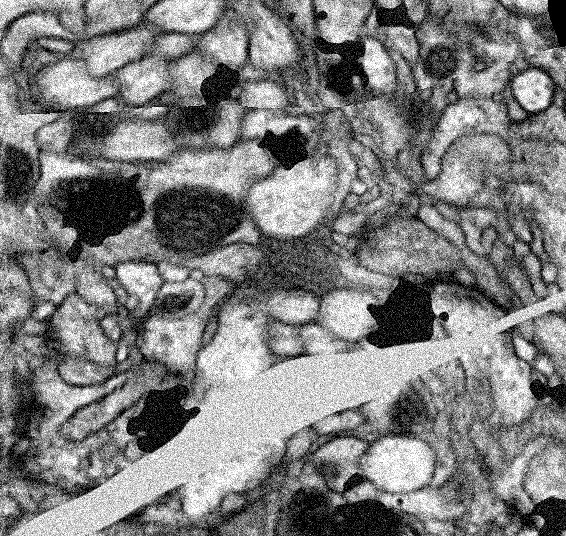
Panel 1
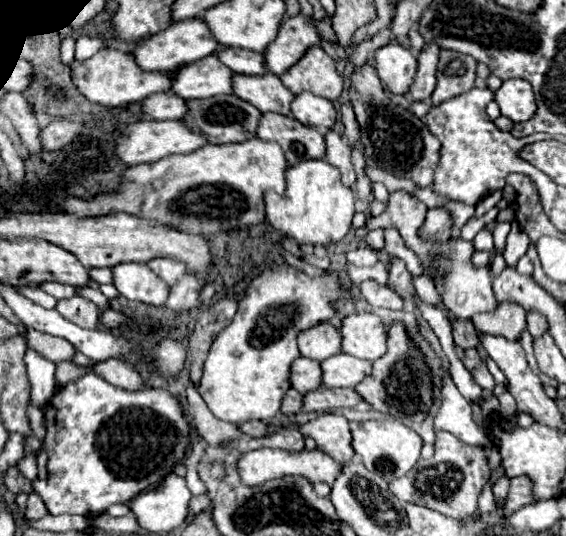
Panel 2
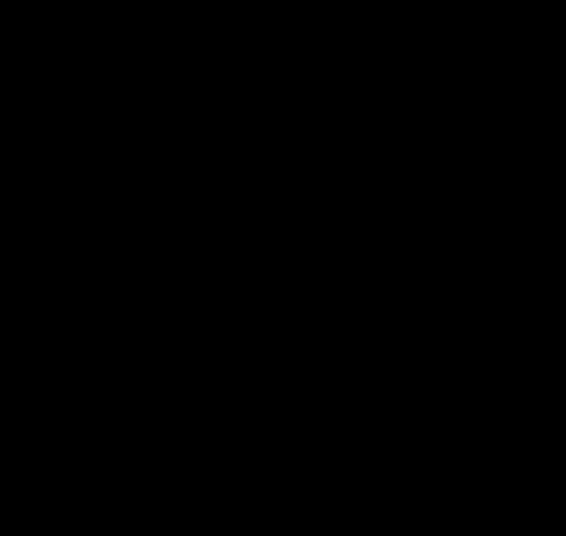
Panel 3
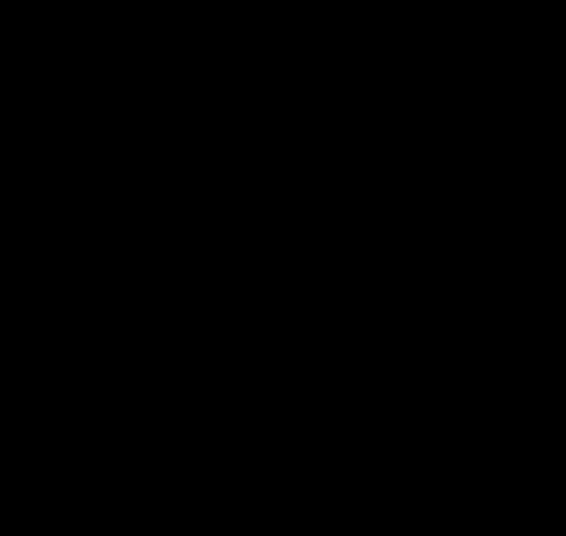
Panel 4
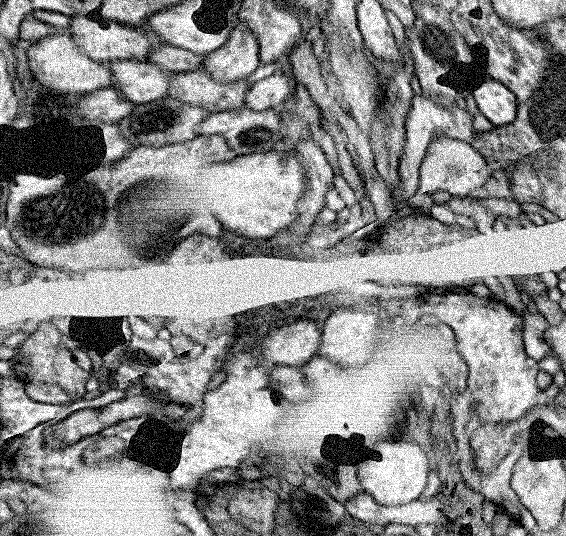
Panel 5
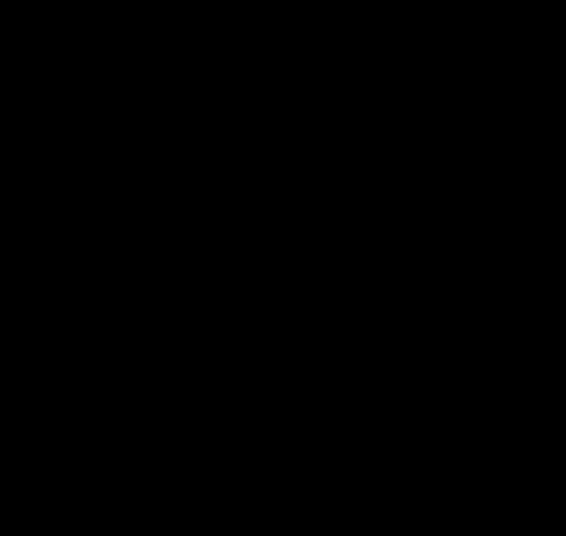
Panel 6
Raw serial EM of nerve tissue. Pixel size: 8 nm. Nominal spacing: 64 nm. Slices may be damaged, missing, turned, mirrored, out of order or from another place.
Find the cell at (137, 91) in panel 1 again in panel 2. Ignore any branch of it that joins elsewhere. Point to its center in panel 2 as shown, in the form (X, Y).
(209, 77)

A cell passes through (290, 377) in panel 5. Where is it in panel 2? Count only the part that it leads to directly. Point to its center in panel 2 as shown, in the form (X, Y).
(307, 373)

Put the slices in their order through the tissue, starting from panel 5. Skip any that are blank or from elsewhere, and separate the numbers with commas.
5, 1, 2

